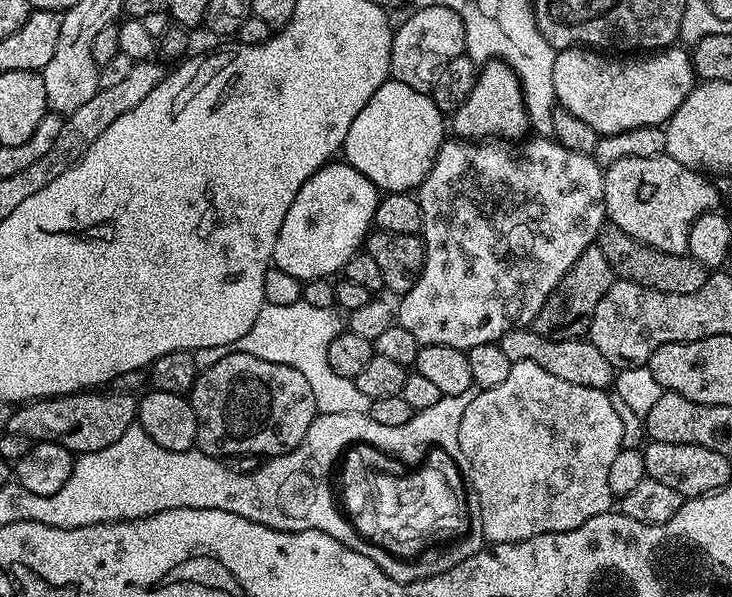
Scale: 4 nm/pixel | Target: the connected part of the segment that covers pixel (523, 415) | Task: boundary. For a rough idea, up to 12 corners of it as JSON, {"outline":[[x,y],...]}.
{"outline":[[514,364],[458,442],[485,541],[609,511],[617,401]]}

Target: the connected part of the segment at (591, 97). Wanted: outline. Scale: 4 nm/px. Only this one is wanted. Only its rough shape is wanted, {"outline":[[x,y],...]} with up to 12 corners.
{"outline":[[669,46],[554,58],[557,105],[601,136],[664,126],[698,83]]}

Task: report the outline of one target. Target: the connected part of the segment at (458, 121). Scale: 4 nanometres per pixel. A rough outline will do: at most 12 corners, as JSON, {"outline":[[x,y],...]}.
{"outline":[[503,60],[479,69],[451,113],[462,140],[516,142],[530,132],[524,87]]}

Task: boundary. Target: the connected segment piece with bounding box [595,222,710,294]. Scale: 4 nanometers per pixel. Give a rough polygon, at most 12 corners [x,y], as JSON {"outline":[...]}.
{"outline":[[606,222],[595,247],[613,277],[694,294],[709,269]]}

